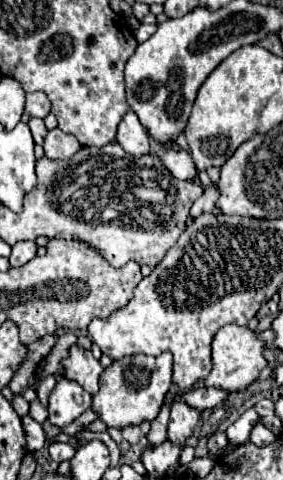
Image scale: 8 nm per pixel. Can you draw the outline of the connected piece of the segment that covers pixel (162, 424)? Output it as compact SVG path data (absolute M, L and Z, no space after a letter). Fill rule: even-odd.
M171 392L165 398L165 404L155 420L151 420L151 430L147 434L147 440L151 446L157 446L167 440L167 420L169 420L169 402L171 402Z

